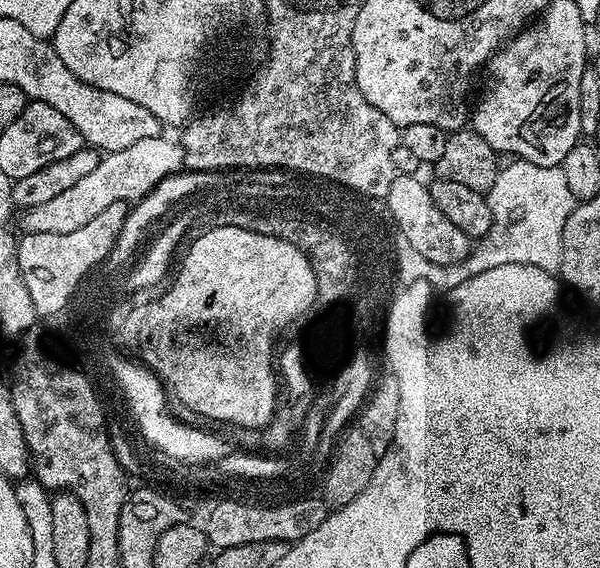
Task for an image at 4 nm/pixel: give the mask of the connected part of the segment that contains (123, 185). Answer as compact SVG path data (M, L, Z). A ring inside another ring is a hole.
M156 136L152 140L140 140L120 152L112 152L99 157L96 168L88 176L83 176L72 188L65 189L44 204L27 206L21 211L22 230L28 234L52 232L76 232L96 217L104 208L117 202L134 204L145 198L150 190L156 188L170 174L177 174L184 166L184 151L181 141L174 142L167 136Z

